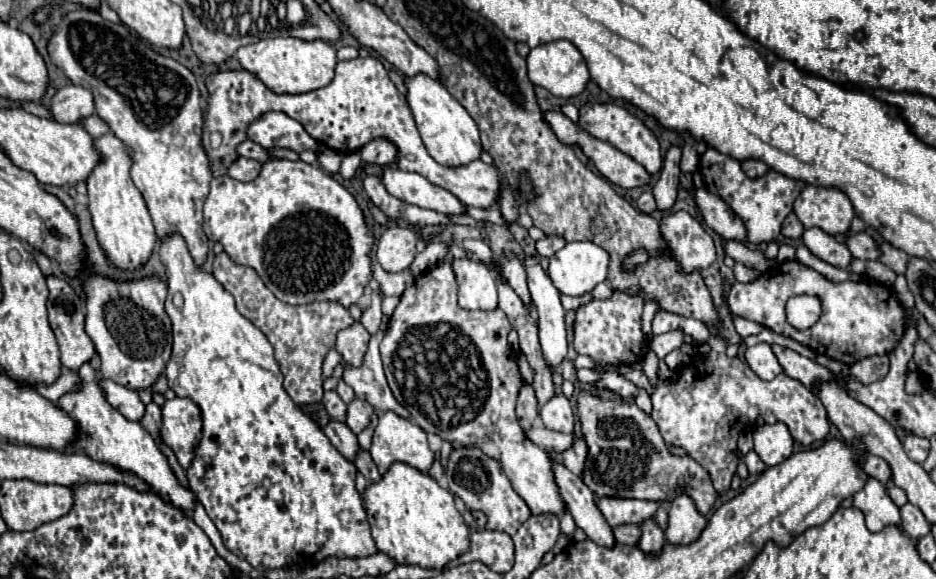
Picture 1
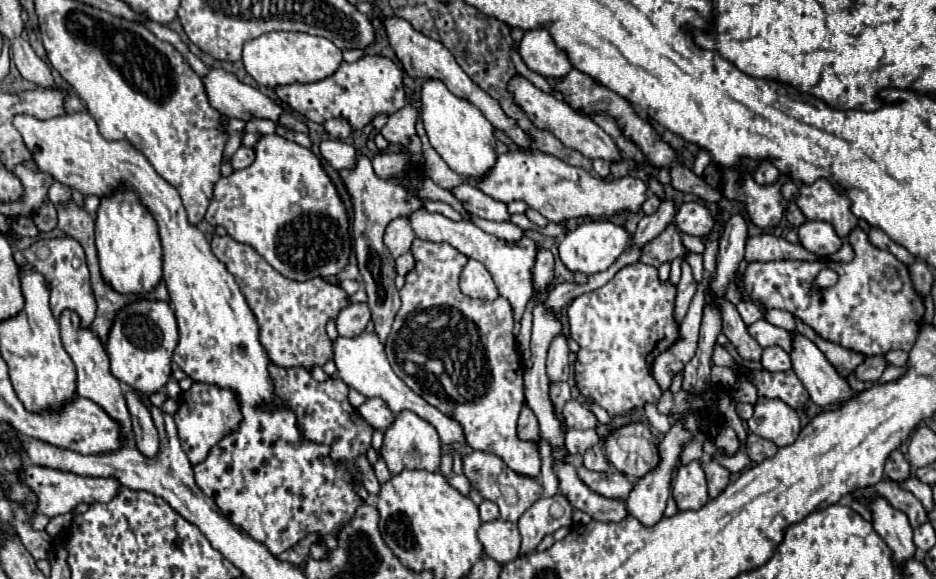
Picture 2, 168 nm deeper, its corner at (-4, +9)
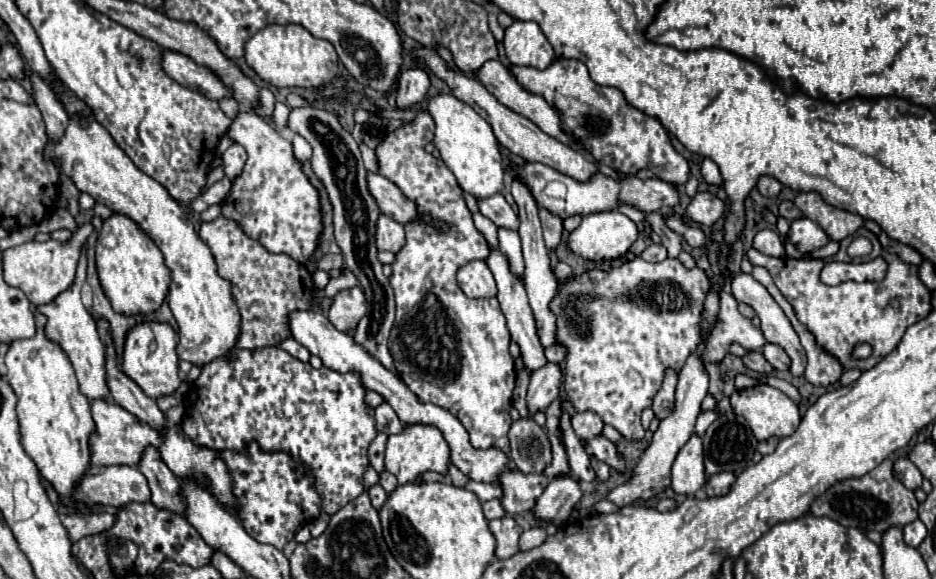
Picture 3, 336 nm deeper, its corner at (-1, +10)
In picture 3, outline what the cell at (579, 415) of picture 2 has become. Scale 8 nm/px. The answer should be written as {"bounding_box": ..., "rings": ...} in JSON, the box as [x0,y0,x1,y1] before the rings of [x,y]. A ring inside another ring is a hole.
{"bounding_box":[572,412,604,440],"rings":[[[574,412],[572,414],[572,428],[580,436],[580,440],[590,440],[602,434],[604,422],[594,412]]]}

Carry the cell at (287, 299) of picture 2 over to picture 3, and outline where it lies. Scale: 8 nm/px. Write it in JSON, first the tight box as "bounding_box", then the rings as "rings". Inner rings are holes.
{"bounding_box":[198,216,358,350],"rings":[[[218,216],[212,222],[202,222],[198,236],[212,250],[212,256],[218,264],[218,274],[232,284],[232,298],[240,312],[240,334],[238,348],[254,350],[264,346],[276,346],[280,340],[290,338],[288,332],[288,312],[292,310],[310,310],[312,302],[320,302],[320,298],[336,296],[344,288],[352,288],[358,284],[358,278],[350,272],[350,268],[342,268],[338,278],[332,278],[324,290],[316,290],[310,278],[310,272],[304,266],[298,266],[288,254],[268,252],[258,240],[250,238],[238,222]]]}

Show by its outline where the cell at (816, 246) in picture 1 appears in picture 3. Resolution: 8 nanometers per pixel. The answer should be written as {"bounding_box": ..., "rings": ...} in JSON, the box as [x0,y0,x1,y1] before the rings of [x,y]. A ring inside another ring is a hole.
{"bounding_box":[788,218,828,254],"rings":[[[798,218],[790,224],[790,230],[788,230],[788,240],[802,252],[802,254],[808,254],[808,252],[814,252],[818,248],[822,248],[824,244],[828,244],[828,236],[826,232],[812,220],[808,218]]]}

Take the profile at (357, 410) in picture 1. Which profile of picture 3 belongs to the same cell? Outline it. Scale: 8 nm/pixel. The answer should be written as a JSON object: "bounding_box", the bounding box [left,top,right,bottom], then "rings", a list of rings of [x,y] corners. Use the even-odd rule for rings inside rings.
{"bounding_box":[376,404,402,434],"rings":[[[380,404],[378,408],[376,408],[376,428],[378,428],[378,432],[384,432],[384,434],[398,434],[398,430],[402,430],[402,420],[398,418],[398,414],[392,410],[392,406],[390,404]]]}

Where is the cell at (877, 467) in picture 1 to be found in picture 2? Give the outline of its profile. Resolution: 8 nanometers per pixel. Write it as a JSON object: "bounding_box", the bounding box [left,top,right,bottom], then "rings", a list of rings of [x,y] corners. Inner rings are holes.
{"bounding_box":[885,449,911,481],"rings":[[[895,449],[885,461],[885,477],[889,477],[891,481],[903,481],[909,475],[911,475],[911,465],[907,457],[899,449]]]}

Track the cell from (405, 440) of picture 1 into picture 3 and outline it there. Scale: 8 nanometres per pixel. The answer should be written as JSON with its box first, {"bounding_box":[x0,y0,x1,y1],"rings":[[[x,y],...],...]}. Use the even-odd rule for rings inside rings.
{"bounding_box":[386,424,450,484],"rings":[[[424,424],[406,426],[400,434],[388,438],[386,470],[392,472],[400,484],[416,482],[428,470],[438,472],[438,474],[448,474],[448,464],[450,464],[450,448],[446,446],[442,432],[434,426],[424,426]]]}

